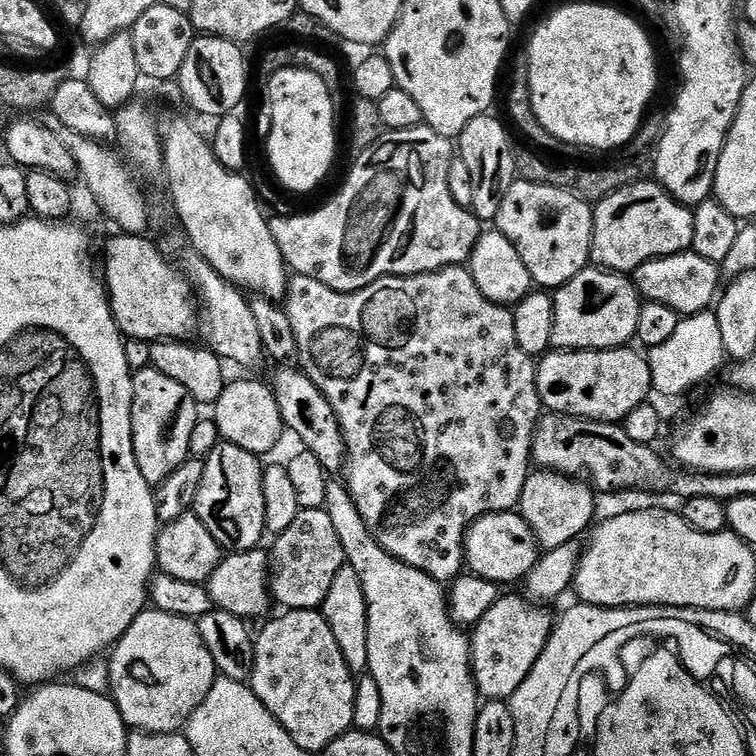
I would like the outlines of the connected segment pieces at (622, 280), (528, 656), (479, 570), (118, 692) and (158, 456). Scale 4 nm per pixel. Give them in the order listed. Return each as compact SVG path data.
M589 266L573 280L555 289L552 348L623 348L636 335L638 310L642 297L627 275L609 272L599 266Z
M501 595L492 605L486 614L474 625L476 632L470 641L472 650L472 676L476 679L476 691L485 701L502 700L507 701L526 682L526 674L534 670L534 662L542 654L542 650L548 645L548 639L552 637L554 627L554 616L547 612L545 605L540 602L533 602L531 599L520 596Z
M519 511L492 512L481 520L475 520L464 537L464 559L471 575L490 580L497 586L523 581L532 572L538 559L538 545L535 534Z
M145 610L138 614L138 618L134 618L134 622L130 626L130 630L126 630L126 634L122 634L122 638L117 640L111 649L110 657L112 661L108 664L108 680L112 683L110 695L116 701L118 710L122 714L125 724L129 729L138 732L153 732L154 734L170 734L171 732L180 732L187 725L188 719L194 714L194 710L198 710L198 706L202 706L202 702L206 702L206 694L210 694L210 690L214 686L214 682L218 678L216 671L216 663L210 654L210 650L206 650L206 642L202 642L202 634L200 633L199 623L195 620L187 620L181 616L174 614L166 614L155 610Z
M141 368L132 377L132 441L134 442L134 458L138 462L138 470L142 478L153 486L164 483L178 466L182 466L190 458L190 434L194 434L194 426L198 419L198 405L189 397L188 392L172 378L166 378L157 368Z

